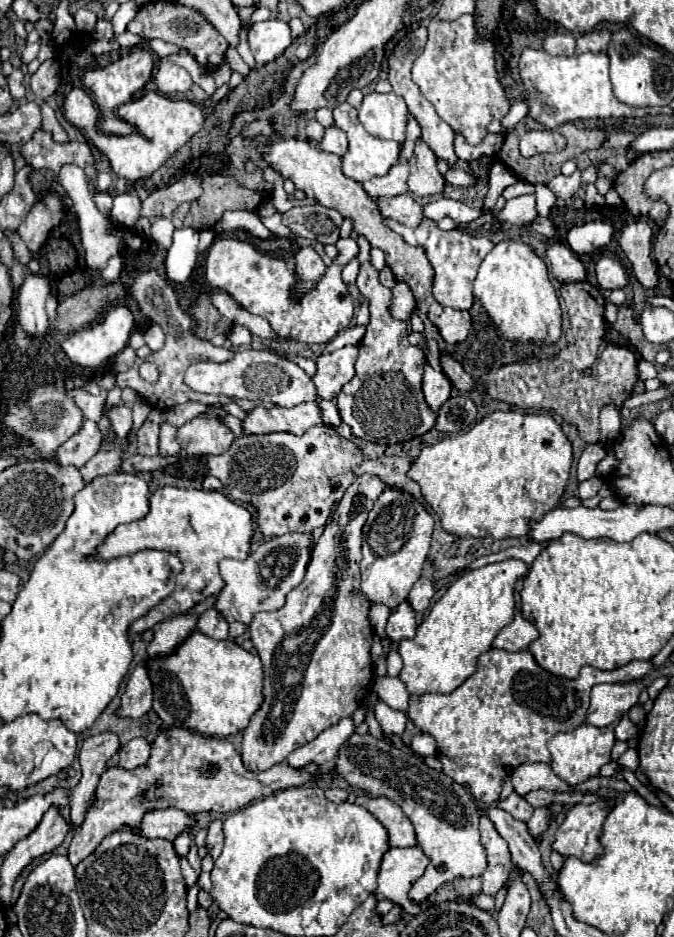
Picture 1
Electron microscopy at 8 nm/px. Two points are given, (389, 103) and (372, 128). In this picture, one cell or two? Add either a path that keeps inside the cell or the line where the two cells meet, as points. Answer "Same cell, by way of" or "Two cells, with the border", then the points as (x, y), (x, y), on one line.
Same cell, by way of (381, 116)

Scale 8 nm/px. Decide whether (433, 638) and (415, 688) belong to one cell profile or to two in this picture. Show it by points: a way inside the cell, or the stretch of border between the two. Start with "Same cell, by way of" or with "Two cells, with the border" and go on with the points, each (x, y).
Same cell, by way of (419, 684)

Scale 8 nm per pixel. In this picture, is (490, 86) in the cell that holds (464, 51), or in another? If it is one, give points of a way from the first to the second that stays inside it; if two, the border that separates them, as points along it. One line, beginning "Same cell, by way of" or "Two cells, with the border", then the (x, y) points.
Same cell, by way of (465, 61), (483, 79)

